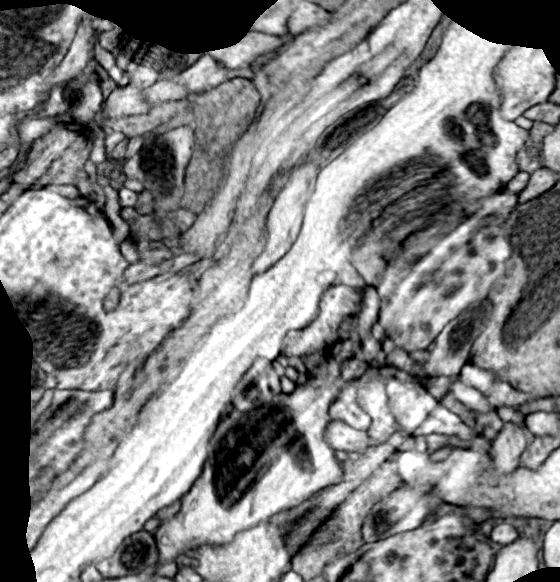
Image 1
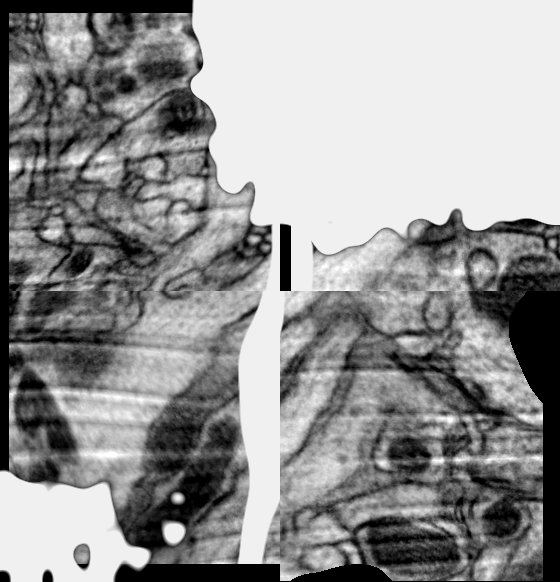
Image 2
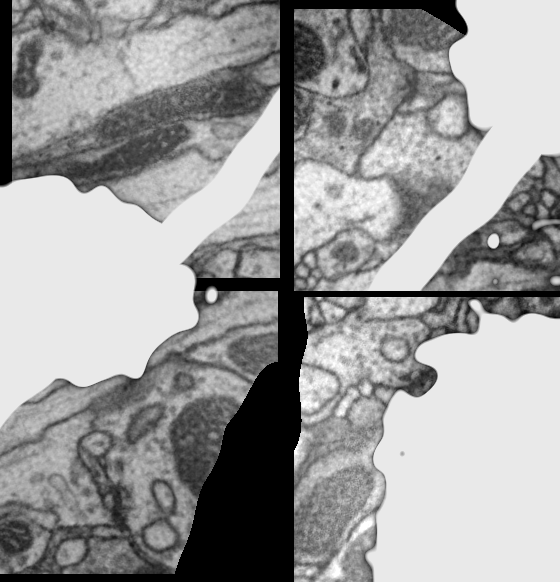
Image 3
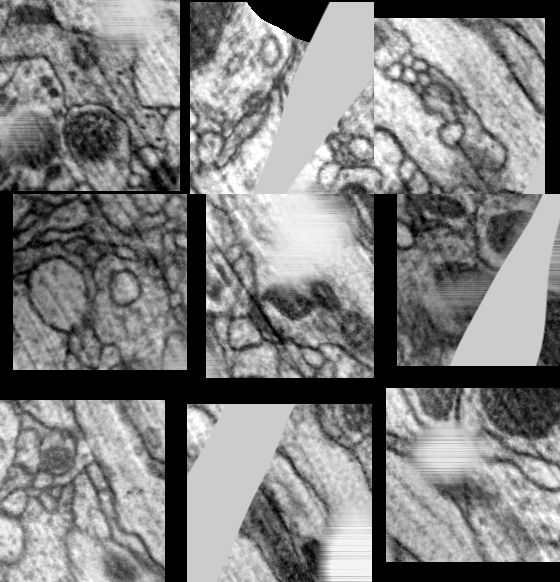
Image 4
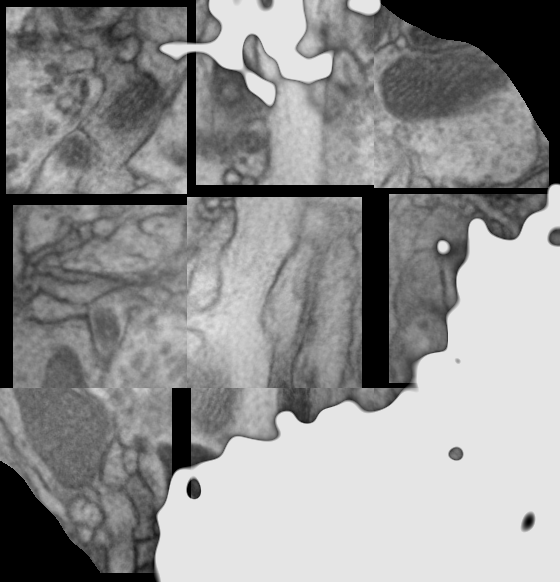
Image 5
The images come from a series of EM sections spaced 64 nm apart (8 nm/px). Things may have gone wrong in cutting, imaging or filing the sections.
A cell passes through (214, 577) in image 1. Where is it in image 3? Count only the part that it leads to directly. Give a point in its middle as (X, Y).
(406, 148)

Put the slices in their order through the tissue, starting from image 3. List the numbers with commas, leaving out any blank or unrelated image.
3, 4, 2, 5, 1

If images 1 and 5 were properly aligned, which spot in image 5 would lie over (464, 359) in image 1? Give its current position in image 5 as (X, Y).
(89, 317)

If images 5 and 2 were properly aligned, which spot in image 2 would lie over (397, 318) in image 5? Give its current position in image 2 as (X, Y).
(320, 443)

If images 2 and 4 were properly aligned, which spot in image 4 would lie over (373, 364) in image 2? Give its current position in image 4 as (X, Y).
(224, 186)

